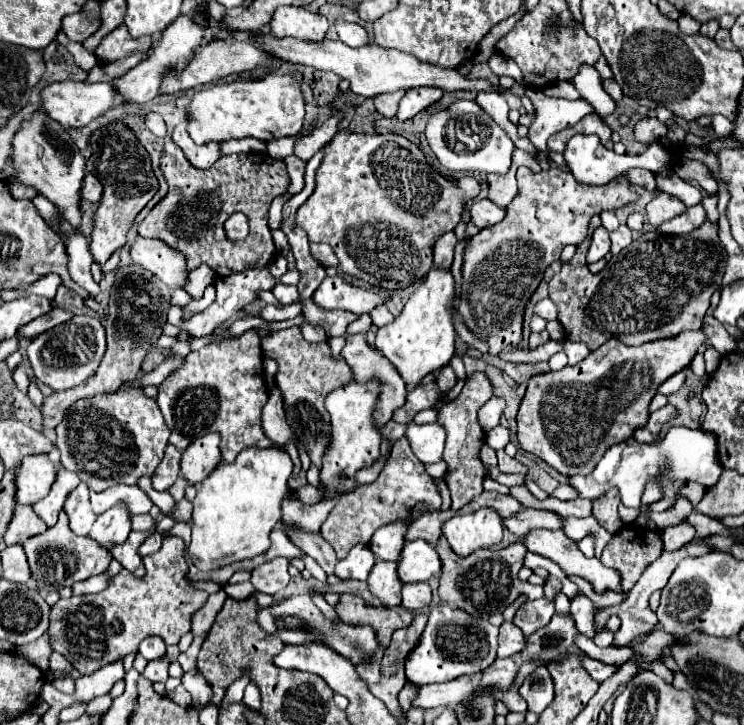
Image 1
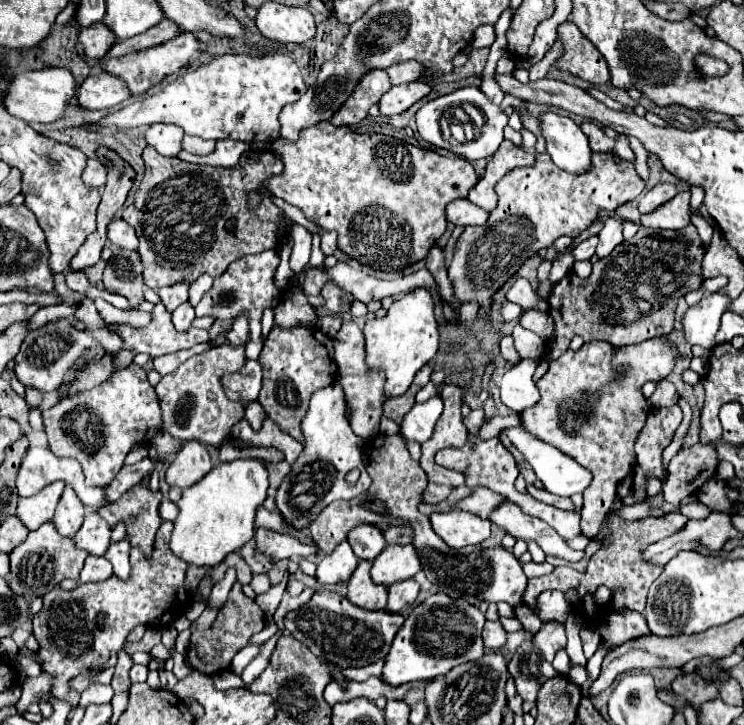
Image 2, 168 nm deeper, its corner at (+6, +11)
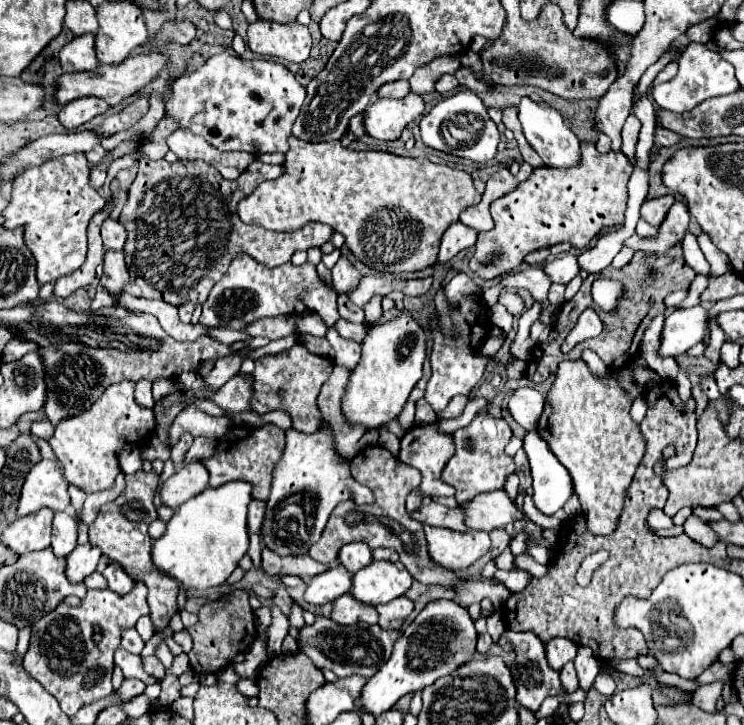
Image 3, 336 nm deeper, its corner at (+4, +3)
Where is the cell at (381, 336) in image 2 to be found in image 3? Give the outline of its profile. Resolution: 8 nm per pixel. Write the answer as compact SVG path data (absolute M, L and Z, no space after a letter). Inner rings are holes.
M401 314L391 322L371 326L363 342L361 360L351 372L349 384L341 398L343 418L351 426L359 424L365 430L379 430L383 424L395 420L401 414L413 386L421 378L425 356L425 332L411 316Z

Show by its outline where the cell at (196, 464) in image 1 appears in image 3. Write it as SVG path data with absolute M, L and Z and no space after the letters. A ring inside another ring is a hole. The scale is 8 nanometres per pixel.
M191 460L177 468L177 472L167 478L161 486L161 502L169 508L179 508L187 498L193 498L195 494L201 494L207 488L209 472L203 468L199 460Z

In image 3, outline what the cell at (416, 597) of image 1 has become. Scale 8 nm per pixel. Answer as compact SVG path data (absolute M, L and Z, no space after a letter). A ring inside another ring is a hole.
M401 596L399 600L393 600L391 604L379 604L377 608L379 626L383 630L401 630L403 622L411 612L413 612L413 602L405 596Z

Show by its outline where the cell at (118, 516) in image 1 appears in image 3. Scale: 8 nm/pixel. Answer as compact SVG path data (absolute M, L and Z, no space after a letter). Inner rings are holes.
M91 544L77 546L77 548L67 556L67 568L65 568L67 580L69 580L71 584L83 582L89 574L95 572L99 558L101 558L99 548L91 546Z

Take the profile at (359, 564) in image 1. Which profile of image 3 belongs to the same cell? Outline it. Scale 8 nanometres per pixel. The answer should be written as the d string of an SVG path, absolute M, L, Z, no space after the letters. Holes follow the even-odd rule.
M335 564L327 572L315 576L307 590L305 590L305 602L313 606L323 606L325 602L333 602L335 598L343 596L351 588L351 574L341 566Z

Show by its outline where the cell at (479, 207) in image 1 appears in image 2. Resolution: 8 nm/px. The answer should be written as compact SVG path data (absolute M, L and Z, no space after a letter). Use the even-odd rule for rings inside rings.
M459 198L447 204L447 220L453 224L481 226L487 222L487 216L489 216L487 210L479 208L477 204L471 204L471 200L467 198Z

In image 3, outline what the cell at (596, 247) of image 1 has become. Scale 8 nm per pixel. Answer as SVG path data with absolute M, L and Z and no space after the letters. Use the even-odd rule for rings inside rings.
M565 254L551 262L545 262L543 270L551 282L559 284L569 284L579 274L579 266L575 264L575 254Z

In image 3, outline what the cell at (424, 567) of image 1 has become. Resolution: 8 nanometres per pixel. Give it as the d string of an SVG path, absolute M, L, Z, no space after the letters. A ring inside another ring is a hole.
M387 560L371 562L353 576L349 594L367 606L387 604L403 596L411 588L411 574L401 564L387 564Z

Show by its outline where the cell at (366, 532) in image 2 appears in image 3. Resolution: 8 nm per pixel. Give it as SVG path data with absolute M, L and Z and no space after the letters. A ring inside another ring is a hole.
M353 542L353 544L345 544L339 550L337 562L341 566L345 566L351 574L359 572L361 568L365 568L371 562L371 548L367 548L363 542Z

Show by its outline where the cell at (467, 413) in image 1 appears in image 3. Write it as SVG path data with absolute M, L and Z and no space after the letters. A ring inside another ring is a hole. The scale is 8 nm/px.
M435 424L433 426L415 426L401 438L399 460L407 466L417 468L423 476L423 480L419 484L419 492L411 492L407 496L407 512L413 512L415 508L419 508L419 504L425 496L453 496L455 494L455 488L451 488L449 484L445 484L441 480L441 470L447 464L447 460L451 458L451 452L455 452L455 446L451 444L451 434L447 434L447 436L437 434Z

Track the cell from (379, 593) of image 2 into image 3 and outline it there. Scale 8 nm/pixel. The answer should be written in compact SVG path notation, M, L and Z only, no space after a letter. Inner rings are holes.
M345 594L333 602L331 620L341 626L351 626L357 622L377 624L377 612L375 608L363 608L363 604L355 604L355 600L349 600L349 594Z

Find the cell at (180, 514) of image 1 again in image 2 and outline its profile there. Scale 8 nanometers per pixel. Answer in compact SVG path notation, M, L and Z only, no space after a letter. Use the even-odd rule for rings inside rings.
M163 498L161 506L159 506L159 512L161 512L163 520L171 520L173 522L179 516L179 506L175 502L171 502L169 498Z

